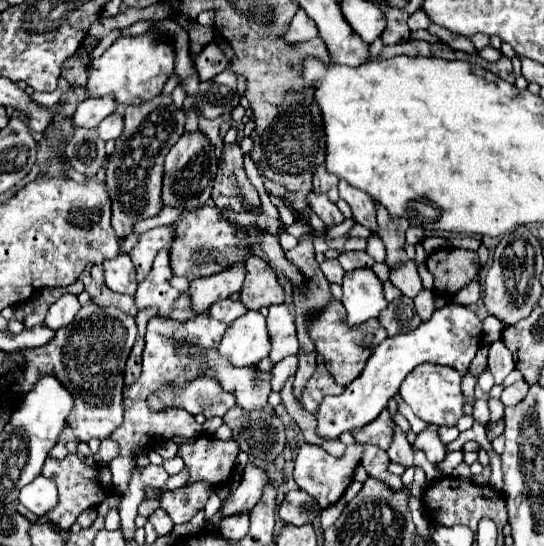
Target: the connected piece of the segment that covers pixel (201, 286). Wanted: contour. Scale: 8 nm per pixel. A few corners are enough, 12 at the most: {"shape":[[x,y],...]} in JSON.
{"shape":[[241,261],[213,277],[191,281],[197,313],[239,291],[245,277]]}

